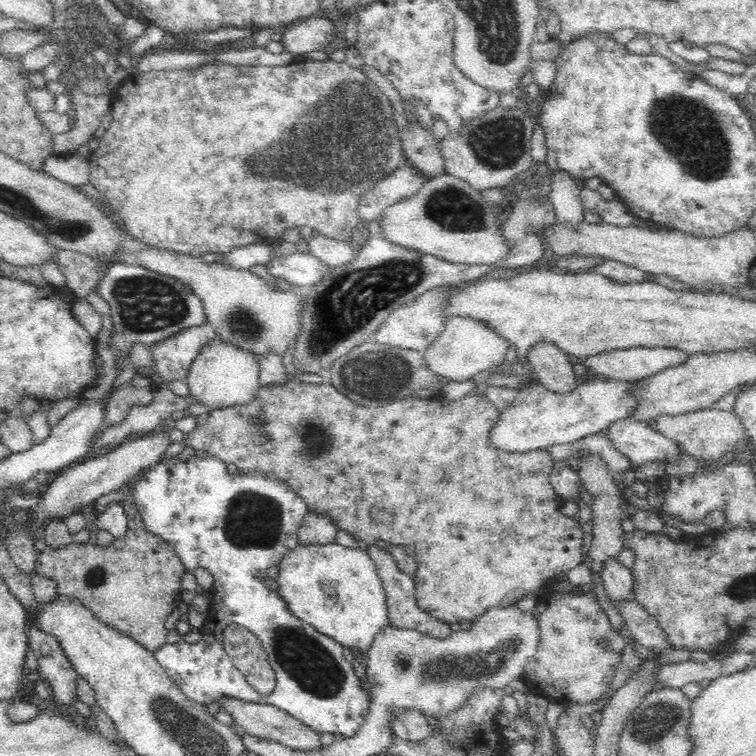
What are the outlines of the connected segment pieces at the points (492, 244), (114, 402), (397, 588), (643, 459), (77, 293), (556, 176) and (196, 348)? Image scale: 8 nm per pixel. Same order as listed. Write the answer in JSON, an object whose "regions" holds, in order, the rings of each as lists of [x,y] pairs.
{"regions":[[[[446,173],[429,179],[414,196],[384,208],[380,216],[380,225],[384,229],[386,239],[400,247],[431,254],[452,263],[494,266],[504,262],[510,256],[510,248],[512,248],[503,234],[503,225],[498,219],[498,214],[497,206],[486,201],[480,191],[472,188],[472,185],[465,180]]],[[[132,382],[122,385],[119,389],[113,390],[111,399],[105,406],[103,427],[123,424],[132,405],[146,406],[150,402],[152,402],[152,388],[137,388]]],[[[368,545],[366,551],[375,562],[379,578],[382,580],[386,591],[386,607],[388,607],[388,617],[390,617],[391,626],[399,629],[414,629],[438,639],[448,638],[451,635],[450,624],[420,608],[417,603],[414,579],[408,578],[405,573],[401,572],[394,557],[392,557],[392,553],[377,545]]],[[[635,418],[618,420],[604,432],[618,451],[630,459],[633,470],[648,462],[672,464],[680,454],[684,454],[678,442],[657,432],[651,424]]],[[[59,249],[54,252],[54,262],[64,274],[63,281],[75,297],[88,297],[105,275],[105,262],[82,252]]],[[[552,170],[552,184],[550,184],[549,200],[553,204],[554,212],[559,224],[576,228],[584,222],[584,206],[580,201],[580,189],[575,179],[565,170]]],[[[204,324],[182,328],[176,335],[154,343],[149,348],[152,350],[154,372],[158,373],[161,380],[157,384],[153,382],[153,386],[166,387],[172,380],[184,380],[202,348],[216,340],[216,332],[209,324]]]]}

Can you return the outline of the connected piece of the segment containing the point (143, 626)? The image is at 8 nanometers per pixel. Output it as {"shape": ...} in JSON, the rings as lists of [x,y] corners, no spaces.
{"shape":[[[122,502],[122,505],[128,515],[128,530],[124,538],[115,538],[109,547],[100,547],[90,543],[84,543],[78,547],[72,542],[62,548],[47,546],[36,558],[35,572],[44,578],[54,580],[57,584],[57,594],[77,600],[98,620],[112,628],[119,629],[146,650],[154,653],[167,643],[168,630],[165,629],[164,624],[166,624],[167,616],[170,616],[181,601],[180,581],[186,569],[170,544],[145,530],[141,514],[134,505],[129,502]]]}

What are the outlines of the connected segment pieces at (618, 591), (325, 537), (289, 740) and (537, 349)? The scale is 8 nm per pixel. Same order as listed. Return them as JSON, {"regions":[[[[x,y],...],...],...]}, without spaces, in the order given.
{"regions":[[[[616,556],[604,564],[602,571],[604,594],[607,598],[620,602],[620,600],[634,597],[632,571],[620,565]]],[[[309,512],[298,529],[298,542],[302,546],[310,544],[332,544],[339,528],[327,514]]],[[[218,698],[218,703],[222,710],[231,714],[235,724],[242,726],[245,732],[252,736],[276,741],[304,752],[321,750],[325,747],[320,740],[320,733],[274,705],[246,702],[239,698]]],[[[539,343],[530,349],[527,361],[533,367],[533,380],[558,394],[576,390],[578,380],[569,362],[570,356],[552,343]]]]}

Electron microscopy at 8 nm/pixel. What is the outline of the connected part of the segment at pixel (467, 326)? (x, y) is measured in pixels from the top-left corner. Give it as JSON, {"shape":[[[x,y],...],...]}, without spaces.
{"shape":[[[454,316],[449,318],[441,336],[424,351],[427,368],[444,381],[470,380],[477,373],[500,365],[508,352],[509,341],[476,318]]]}

